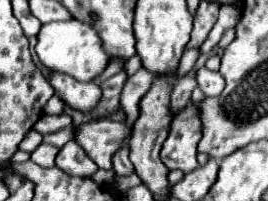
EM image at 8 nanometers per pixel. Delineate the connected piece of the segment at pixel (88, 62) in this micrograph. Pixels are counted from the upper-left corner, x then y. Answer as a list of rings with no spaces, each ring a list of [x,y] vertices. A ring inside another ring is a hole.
[[[67,20],[67,22],[49,22],[43,24],[39,36],[37,36],[37,56],[41,60],[41,64],[47,70],[55,70],[55,72],[67,72],[71,76],[75,76],[81,82],[95,82],[103,70],[109,64],[109,56],[103,50],[103,42],[97,34],[97,30],[91,24],[79,22],[79,20]]]

